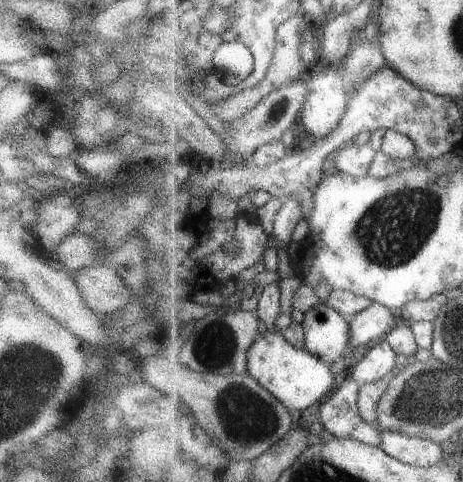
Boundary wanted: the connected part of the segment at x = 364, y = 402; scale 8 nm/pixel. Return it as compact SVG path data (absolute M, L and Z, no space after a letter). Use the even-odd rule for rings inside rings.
M398 365L394 371L391 371L391 373L387 375L387 377L363 384L361 393L359 394L358 405L365 421L377 424L379 402L383 399L383 395L387 393L387 390L391 383L393 383L395 377L405 368L406 367L403 365Z

